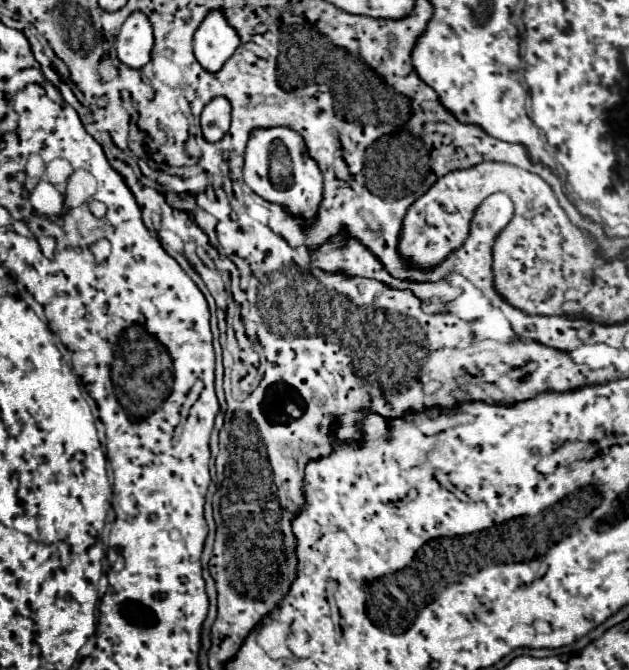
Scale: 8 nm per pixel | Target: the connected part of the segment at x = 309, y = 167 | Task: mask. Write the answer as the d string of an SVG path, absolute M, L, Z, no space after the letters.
M260 128L254 130L244 152L244 182L264 200L280 204L290 216L312 224L322 202L322 174L318 164L306 156L306 146L290 128Z

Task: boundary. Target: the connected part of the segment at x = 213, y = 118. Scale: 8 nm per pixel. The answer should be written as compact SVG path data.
M214 98L202 110L202 134L208 142L218 142L230 128L230 102Z

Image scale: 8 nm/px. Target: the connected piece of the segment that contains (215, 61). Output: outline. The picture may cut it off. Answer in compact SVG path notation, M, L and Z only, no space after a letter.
M214 10L204 18L204 22L200 24L200 28L194 34L194 56L206 72L218 72L226 64L226 60L234 54L238 44L240 44L240 38L234 32L234 28L230 28L230 24L226 24L226 18L222 16L222 12Z

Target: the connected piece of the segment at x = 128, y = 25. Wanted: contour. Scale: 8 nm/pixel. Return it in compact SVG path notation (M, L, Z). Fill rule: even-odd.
M134 12L128 16L128 20L122 24L118 40L116 40L116 52L122 64L128 68L142 68L150 62L150 52L154 44L154 34L150 28L150 20L142 12Z

